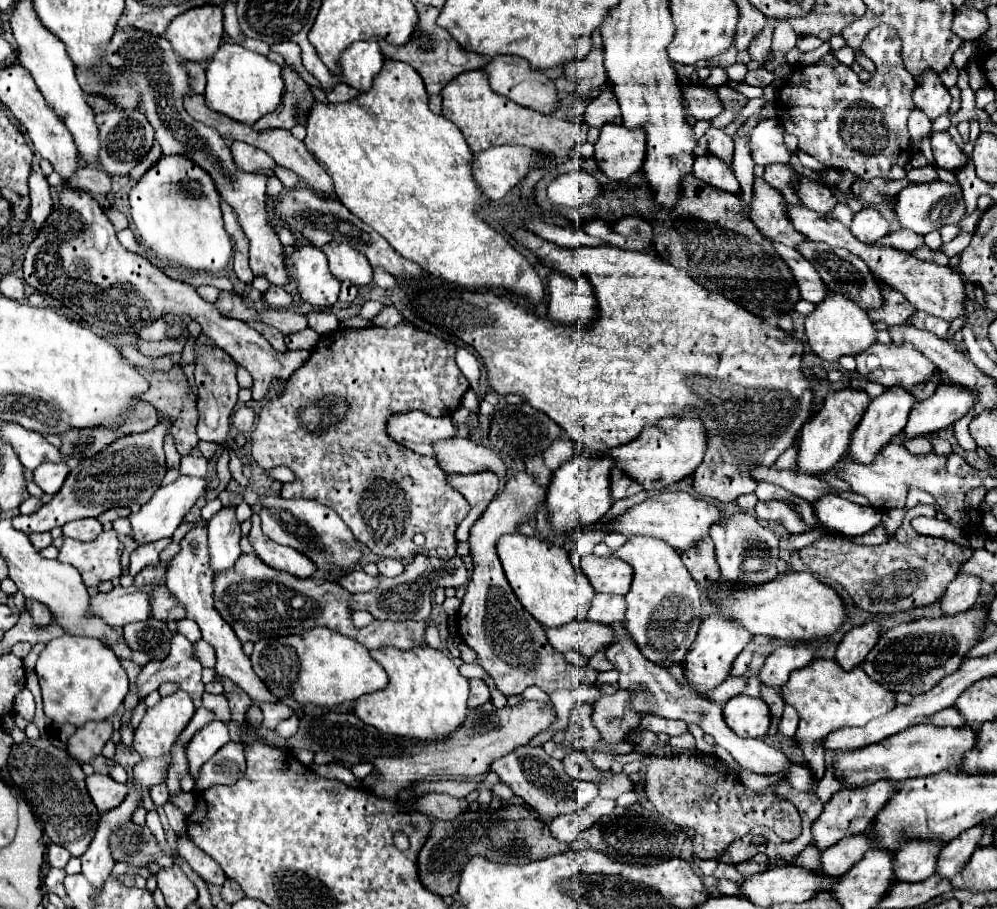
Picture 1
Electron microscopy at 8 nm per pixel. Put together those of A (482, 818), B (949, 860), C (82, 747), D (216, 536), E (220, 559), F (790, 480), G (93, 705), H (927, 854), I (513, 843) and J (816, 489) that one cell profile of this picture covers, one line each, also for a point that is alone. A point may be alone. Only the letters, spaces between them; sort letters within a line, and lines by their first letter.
A I
B
C
D E
F J
G
H

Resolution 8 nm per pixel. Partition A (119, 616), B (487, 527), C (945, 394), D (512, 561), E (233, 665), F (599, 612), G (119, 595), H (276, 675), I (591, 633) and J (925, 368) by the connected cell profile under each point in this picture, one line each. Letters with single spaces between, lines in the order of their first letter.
A G
B
C
D
E
F
H
I
J

